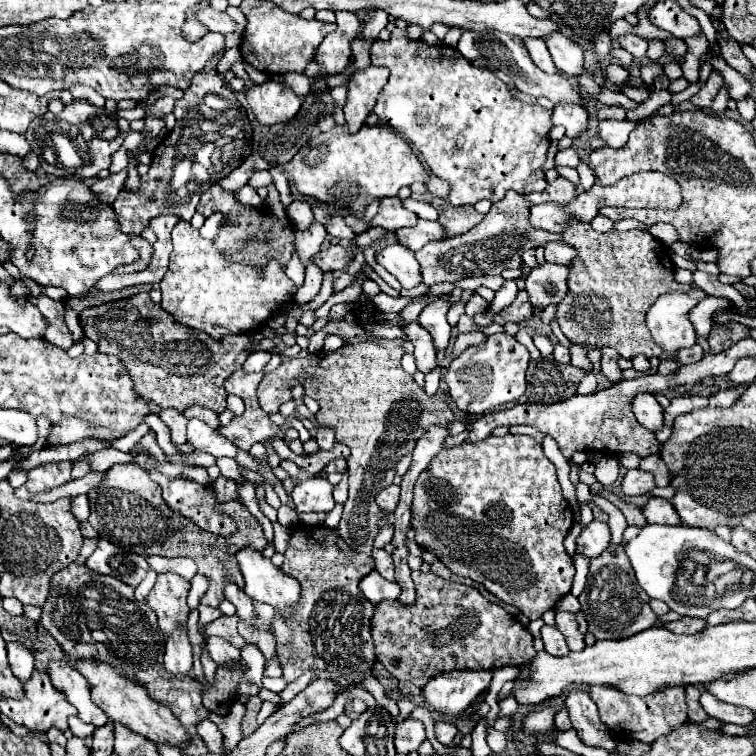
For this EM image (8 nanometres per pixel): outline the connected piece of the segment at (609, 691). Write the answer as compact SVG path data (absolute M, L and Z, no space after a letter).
M589 688L589 696L597 704L603 724L607 724L609 730L617 734L615 738L623 742L639 740L639 742L653 744L657 738L667 736L687 720L685 688L665 688L661 692L643 696L643 698L625 696L623 692L617 692L613 688Z

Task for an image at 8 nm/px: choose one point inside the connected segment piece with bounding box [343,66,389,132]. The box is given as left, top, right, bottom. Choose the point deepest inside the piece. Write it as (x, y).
(362, 90)

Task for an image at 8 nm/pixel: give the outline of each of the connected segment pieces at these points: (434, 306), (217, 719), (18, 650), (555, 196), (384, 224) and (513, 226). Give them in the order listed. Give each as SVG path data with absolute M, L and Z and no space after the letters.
M441 296L441 300L425 306L423 312L419 314L419 320L417 320L433 336L433 344L435 344L437 352L447 348L449 336L451 336L451 330L447 330L447 318L445 318L447 310L449 310L447 296Z
M235 702L233 710L229 710L229 712L231 714L225 716L225 718L221 718L221 716L213 714L213 712L208 712L208 718L217 724L221 734L225 736L225 746L235 748L237 746L235 738L243 738L243 734L241 734L241 718L245 714L245 706L241 702Z
M9 642L7 644L7 658L9 658L9 666L11 666L11 672L15 678L19 678L21 682L25 682L35 664L33 664L33 654L19 642Z
M559 176L557 180L553 180L551 184L547 184L545 188L547 200L549 202L557 202L557 204L567 204L569 200L573 200L577 196L577 186L573 182L569 182L567 178Z
M381 198L379 200L379 212L371 220L373 228L385 228L385 230L397 230L403 226L415 226L417 214L409 212L399 198Z
M507 192L503 200L495 202L491 210L485 214L485 218L467 234L445 238L445 240L433 240L427 246L423 246L415 256L421 264L421 276L425 284L437 284L437 282L457 282L461 278L477 278L485 274L501 274L505 268L519 268L521 266L521 254L523 250L537 248L545 242L563 242L561 236L551 234L547 230L537 230L529 224L529 208L531 202L525 198L525 194Z

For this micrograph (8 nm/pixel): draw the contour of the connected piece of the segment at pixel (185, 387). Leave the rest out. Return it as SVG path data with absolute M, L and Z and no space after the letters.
M141 292L129 300L119 300L119 302L87 308L79 316L81 316L81 326L85 330L85 336L99 346L99 352L117 356L129 368L131 380L135 382L135 390L139 392L139 396L143 396L145 400L161 408L175 408L181 414L189 406L203 406L221 414L225 410L225 398L227 398L223 384L233 374L233 370L243 366L243 362L249 356L245 348L253 344L253 340L247 334L225 336L225 340L215 342L215 340L209 340L205 332L197 332L181 324L175 324L173 318L165 314L163 308L159 308L159 304L151 302L147 292Z

